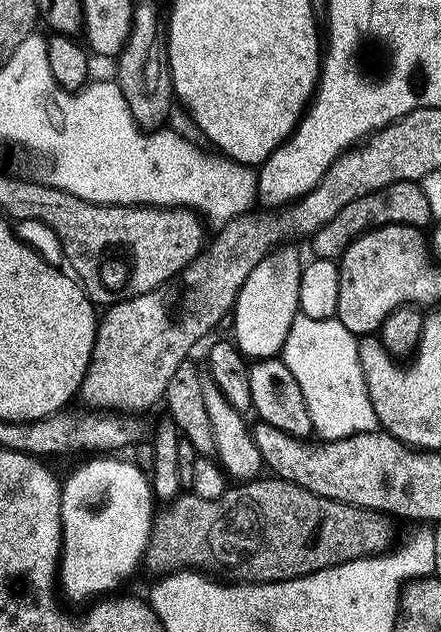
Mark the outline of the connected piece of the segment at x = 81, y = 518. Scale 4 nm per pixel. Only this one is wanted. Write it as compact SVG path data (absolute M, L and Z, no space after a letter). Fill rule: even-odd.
M89 457L64 480L61 489L61 557L59 591L73 603L96 600L121 587L142 566L145 547L155 518L155 500L148 474L145 475L125 457Z

